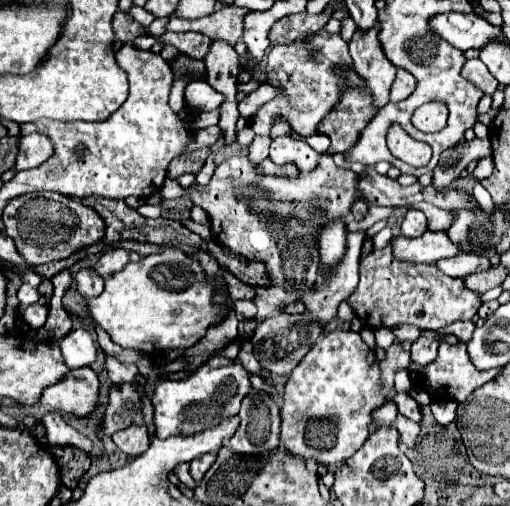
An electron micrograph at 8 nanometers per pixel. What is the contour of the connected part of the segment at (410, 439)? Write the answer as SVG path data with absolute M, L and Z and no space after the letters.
M399 413L395 427L397 427L399 435L401 435L401 441L403 441L405 445L413 447L415 441L417 441L417 437L419 437L419 423L415 423L415 421L411 421L411 419L407 419L407 417L403 417L403 415Z

